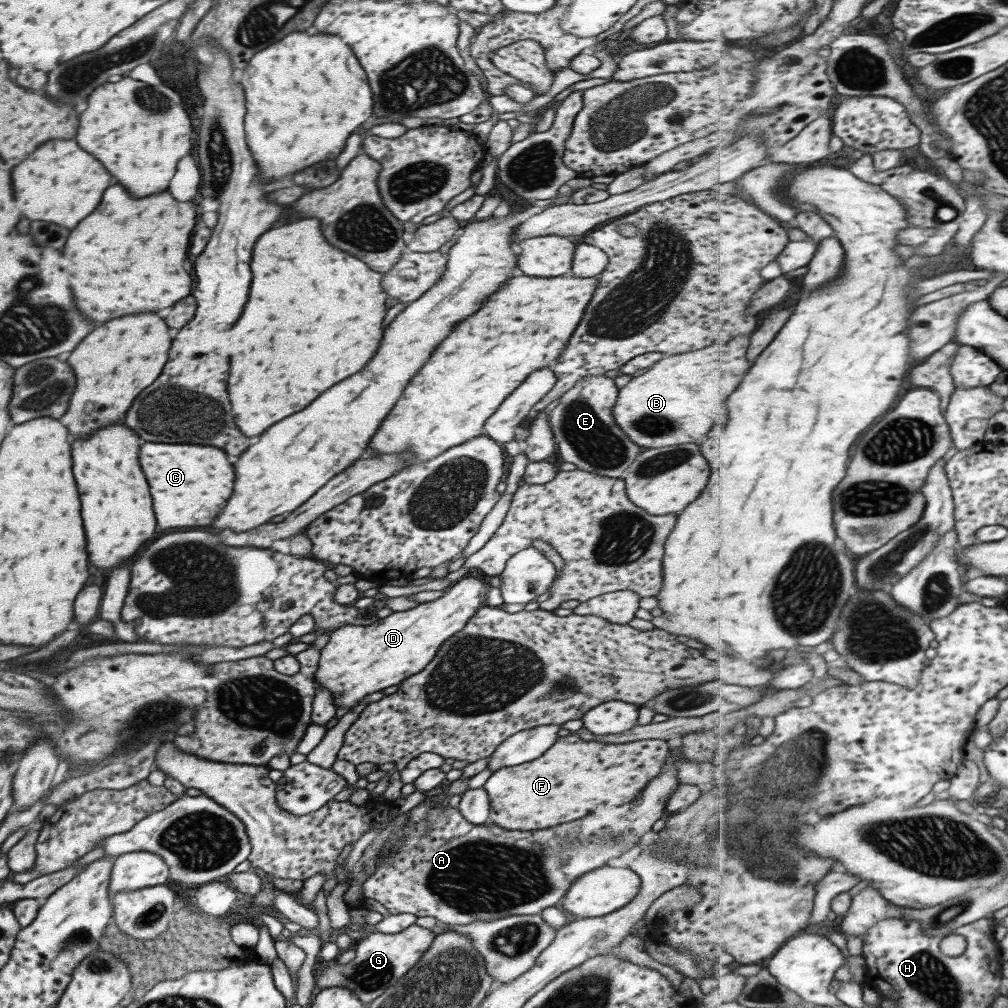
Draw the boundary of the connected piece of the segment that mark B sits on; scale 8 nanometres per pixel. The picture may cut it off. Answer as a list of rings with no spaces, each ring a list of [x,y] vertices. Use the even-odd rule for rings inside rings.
[[[739,336],[728,344],[711,344],[697,351],[677,355],[667,355],[652,364],[649,369],[631,378],[623,388],[619,388],[611,414],[619,430],[641,450],[661,448],[681,443],[698,443],[706,438],[713,424],[727,424],[730,410],[727,400],[733,392],[738,391],[739,384],[746,379],[751,364],[747,362],[751,339]]]

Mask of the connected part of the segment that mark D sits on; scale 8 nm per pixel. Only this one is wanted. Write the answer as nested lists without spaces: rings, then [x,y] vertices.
[[[467,574],[453,582],[444,590],[444,594],[441,597],[433,601],[419,603],[407,610],[392,612],[384,618],[371,622],[371,624],[345,624],[341,628],[328,632],[329,639],[319,651],[319,660],[313,673],[314,688],[323,686],[331,694],[335,709],[350,709],[363,696],[383,690],[387,686],[395,686],[408,676],[417,674],[431,661],[443,642],[461,630],[463,625],[469,621],[475,611],[481,606],[484,597],[479,595],[487,588],[486,579],[486,577],[477,578]]]

